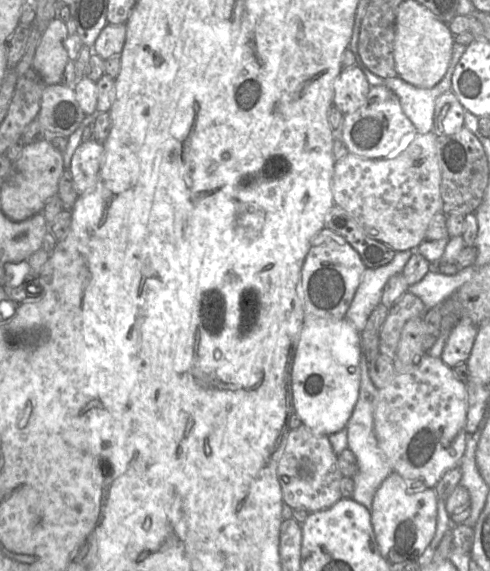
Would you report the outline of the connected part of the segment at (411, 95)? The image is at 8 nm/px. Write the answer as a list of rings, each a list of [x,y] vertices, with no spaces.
[[[358,42],[356,48],[357,66],[365,74],[370,86],[386,86],[399,98],[405,115],[414,124],[418,133],[427,133],[433,130],[435,101],[443,93],[451,90],[452,76],[460,58],[467,46],[454,42],[452,58],[444,78],[433,88],[415,87],[400,77],[381,78],[373,74],[362,62]]]

